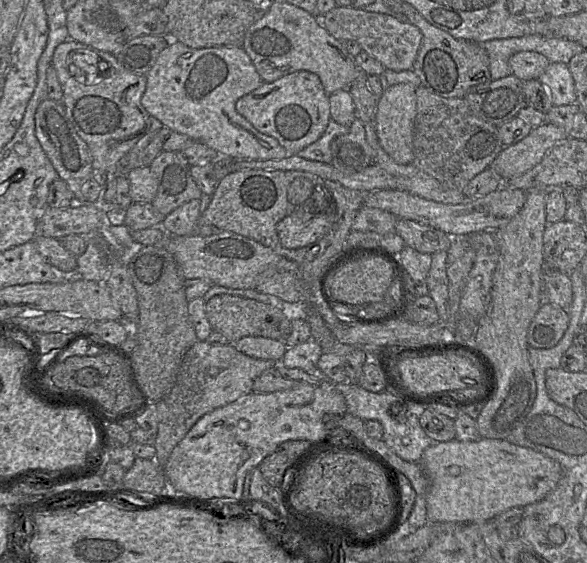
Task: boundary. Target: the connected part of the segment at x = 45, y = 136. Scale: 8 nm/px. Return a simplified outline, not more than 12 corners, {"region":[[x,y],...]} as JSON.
{"region":[[62,102],[35,112],[35,135],[59,178],[83,202],[93,177],[87,144]]}

